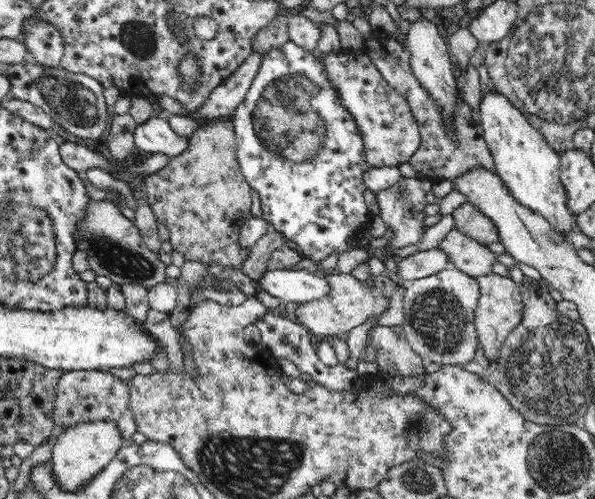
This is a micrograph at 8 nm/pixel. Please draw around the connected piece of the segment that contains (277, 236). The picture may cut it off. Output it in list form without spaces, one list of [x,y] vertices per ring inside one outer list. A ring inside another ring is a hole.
[[[270,228],[270,230],[251,246],[248,256],[240,264],[241,271],[251,279],[258,279],[267,271],[267,263],[274,260],[278,249],[285,244],[285,236]]]

